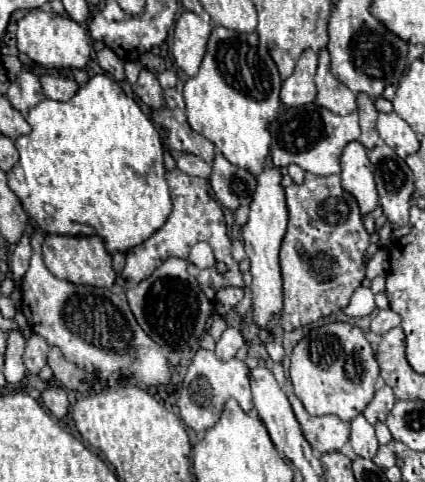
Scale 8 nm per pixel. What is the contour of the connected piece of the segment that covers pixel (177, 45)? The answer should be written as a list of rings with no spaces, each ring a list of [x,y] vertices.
[[[183,12],[177,18],[173,36],[173,58],[187,76],[197,74],[205,54],[209,32],[211,26],[205,24],[195,12]]]

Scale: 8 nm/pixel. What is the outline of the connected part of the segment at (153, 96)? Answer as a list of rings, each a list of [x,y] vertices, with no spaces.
[[[143,70],[139,76],[139,82],[133,86],[133,92],[141,98],[143,104],[147,104],[153,110],[161,110],[165,106],[165,98],[163,98],[163,88],[159,86],[155,74],[151,74],[149,70]]]

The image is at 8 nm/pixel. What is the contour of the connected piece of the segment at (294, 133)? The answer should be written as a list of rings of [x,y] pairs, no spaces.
[[[307,104],[301,108],[291,108],[285,112],[285,118],[277,120],[277,126],[273,128],[273,140],[271,140],[271,154],[275,166],[289,166],[297,164],[305,172],[311,172],[315,176],[331,176],[341,174],[339,158],[343,154],[343,148],[347,142],[353,142],[359,138],[359,114],[357,110],[347,116],[335,116],[327,108],[321,108],[317,104]]]

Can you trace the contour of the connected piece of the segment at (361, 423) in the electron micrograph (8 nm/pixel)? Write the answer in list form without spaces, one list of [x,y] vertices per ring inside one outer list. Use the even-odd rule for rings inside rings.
[[[363,414],[351,422],[351,446],[355,454],[363,458],[373,458],[377,454],[379,442],[375,438],[375,428],[365,420]]]

